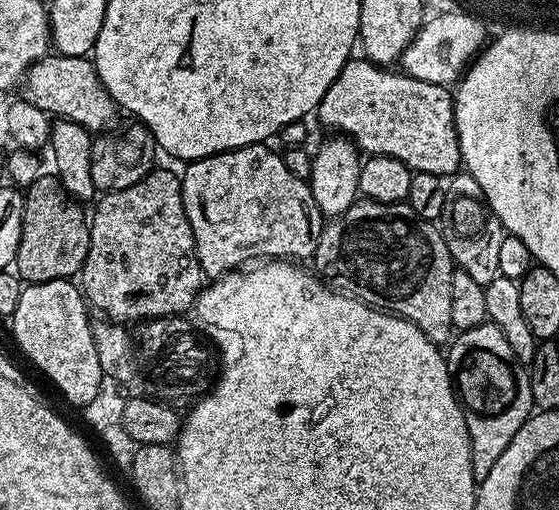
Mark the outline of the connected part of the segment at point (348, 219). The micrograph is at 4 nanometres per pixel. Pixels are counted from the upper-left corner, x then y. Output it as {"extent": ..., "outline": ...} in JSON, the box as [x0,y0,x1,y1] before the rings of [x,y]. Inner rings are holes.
{"extent":[313,200,457,344],"outline":[[[357,200],[343,214],[338,214],[324,225],[313,255],[314,262],[318,277],[332,290],[417,324],[417,328],[421,328],[421,332],[425,332],[433,343],[443,344],[452,337],[453,276],[457,267],[451,261],[451,253],[438,225],[417,216],[406,202],[381,204]]]}

